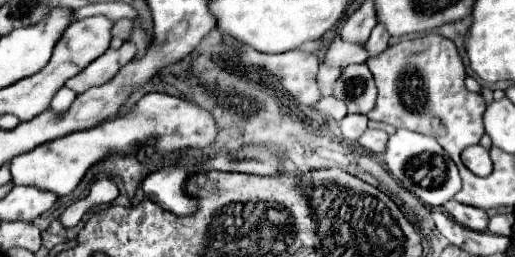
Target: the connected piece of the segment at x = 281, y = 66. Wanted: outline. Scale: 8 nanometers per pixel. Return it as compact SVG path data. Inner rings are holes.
M239 44L239 54L245 64L263 66L275 74L283 88L305 106L315 106L321 100L317 90L317 68L319 60L303 50L289 50L283 54L261 54L249 46Z

